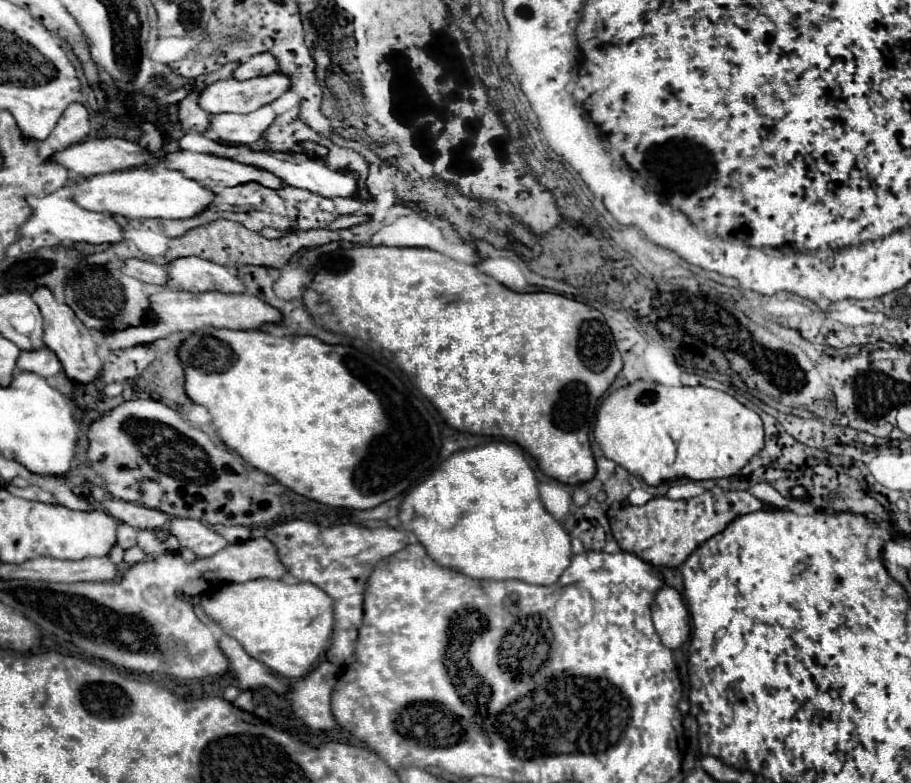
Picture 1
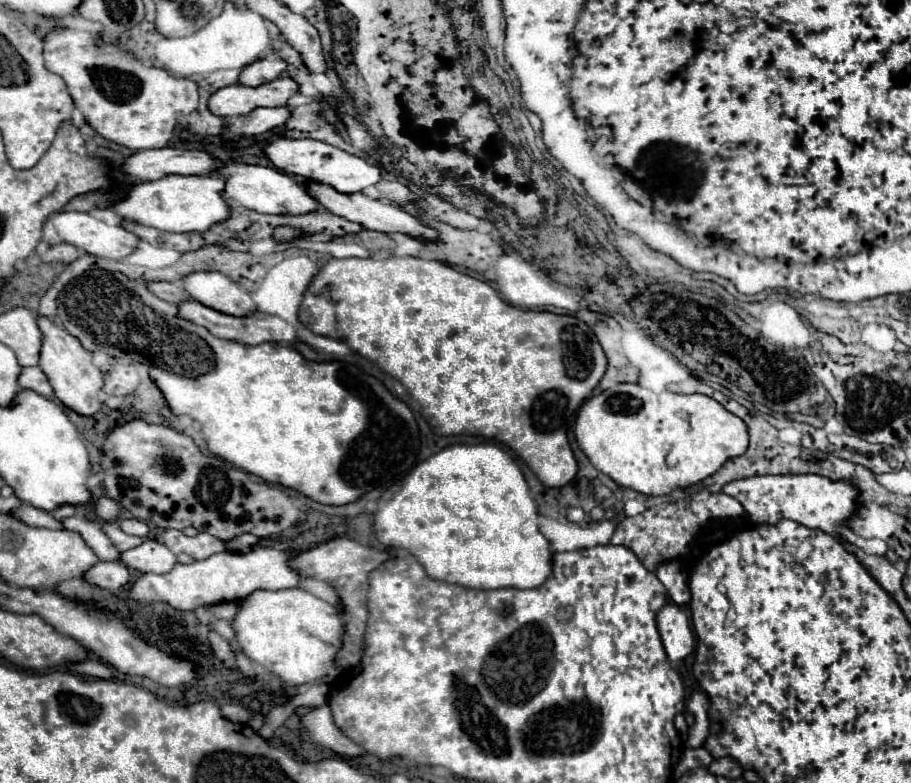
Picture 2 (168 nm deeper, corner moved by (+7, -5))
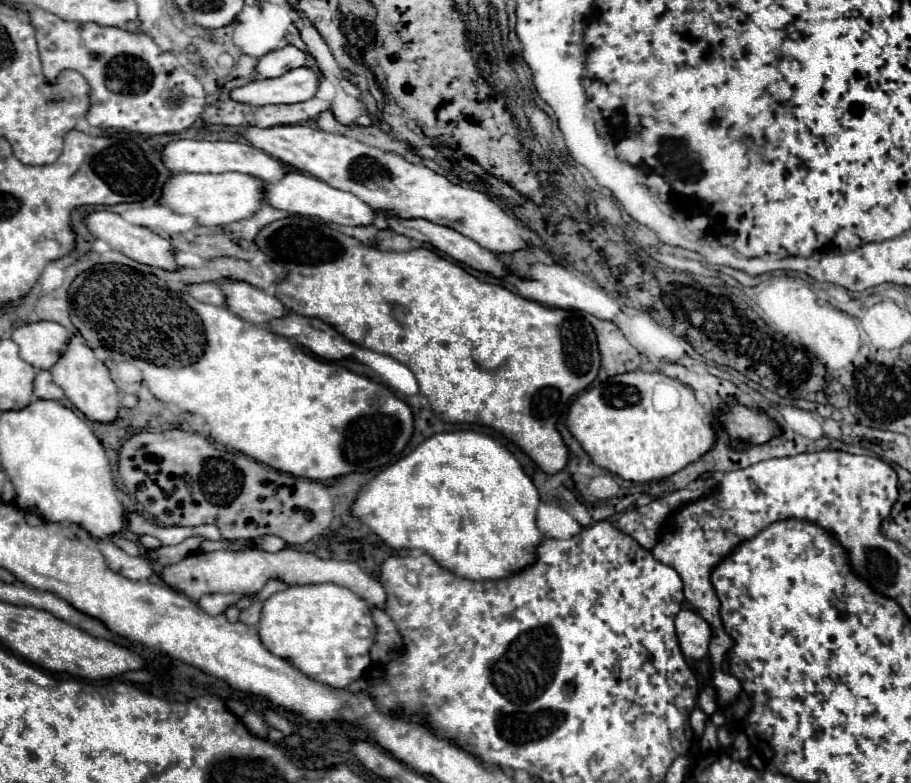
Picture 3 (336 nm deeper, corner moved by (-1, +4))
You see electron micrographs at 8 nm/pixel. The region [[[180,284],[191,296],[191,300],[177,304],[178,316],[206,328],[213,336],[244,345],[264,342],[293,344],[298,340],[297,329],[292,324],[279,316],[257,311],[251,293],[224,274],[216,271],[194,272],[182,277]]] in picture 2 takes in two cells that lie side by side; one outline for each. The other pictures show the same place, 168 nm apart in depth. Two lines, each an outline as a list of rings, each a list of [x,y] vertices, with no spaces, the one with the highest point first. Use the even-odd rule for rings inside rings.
[[[200,271],[182,277],[180,284],[191,299],[232,316],[257,311],[251,293],[216,271]]]
[[[185,300],[177,304],[178,316],[183,320],[188,320],[193,324],[202,326],[213,334],[223,340],[233,340],[233,342],[239,342],[244,345],[257,345],[264,342],[275,342],[281,344],[293,344],[298,340],[297,329],[286,320],[279,316],[273,316],[273,314],[266,314],[264,312],[255,311],[247,316],[232,316],[230,314],[224,314],[209,306],[204,306],[196,300]]]

